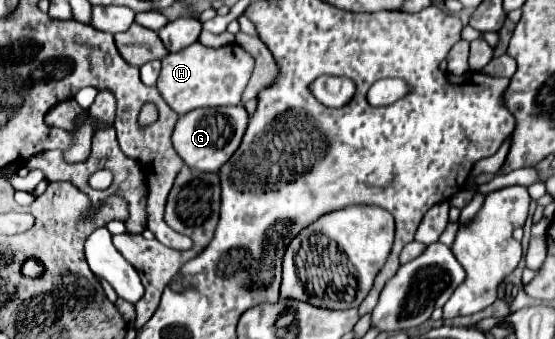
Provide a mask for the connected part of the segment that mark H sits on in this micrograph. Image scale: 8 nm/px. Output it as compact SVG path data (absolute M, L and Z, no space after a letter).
M193 43L179 53L169 53L161 59L161 73L157 89L165 103L179 115L199 107L219 107L219 105L239 105L241 93L251 77L253 59L239 45L225 45L219 49Z

